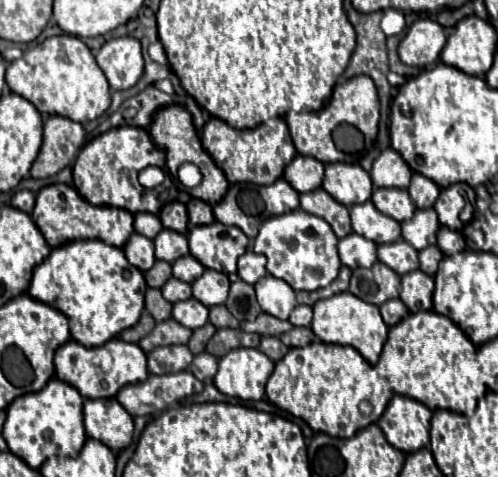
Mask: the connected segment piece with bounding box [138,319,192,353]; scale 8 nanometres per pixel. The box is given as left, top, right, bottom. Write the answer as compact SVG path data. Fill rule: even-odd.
M166 319L162 323L156 323L150 335L146 335L138 345L144 353L150 353L152 347L160 345L176 345L176 343L188 343L192 331L188 327L182 327L176 319Z

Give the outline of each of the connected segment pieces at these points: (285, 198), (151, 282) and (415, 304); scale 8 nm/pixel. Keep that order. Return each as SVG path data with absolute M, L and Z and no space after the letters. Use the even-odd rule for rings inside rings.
M278 179L272 185L236 183L236 185L230 185L230 189L222 197L222 201L214 205L214 217L224 225L240 227L250 239L254 239L262 221L266 221L268 217L274 217L274 215L294 211L294 209L298 209L298 191L294 191L294 187L290 187L290 183L286 183L286 179Z
M156 261L150 271L144 273L148 287L162 287L172 277L172 267L166 261Z
M418 269L402 277L400 299L406 303L410 313L432 309L432 297L434 297L434 279L430 275Z

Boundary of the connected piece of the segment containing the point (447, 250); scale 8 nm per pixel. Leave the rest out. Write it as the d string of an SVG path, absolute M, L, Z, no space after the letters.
M440 227L438 247L444 255L454 255L454 253L466 249L466 241L464 241L464 235L460 231L450 231L448 227Z

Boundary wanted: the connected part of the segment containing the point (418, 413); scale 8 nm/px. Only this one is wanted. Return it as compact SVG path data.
M394 395L382 413L378 427L384 431L390 445L404 453L412 453L430 445L430 417L432 411L424 403Z

